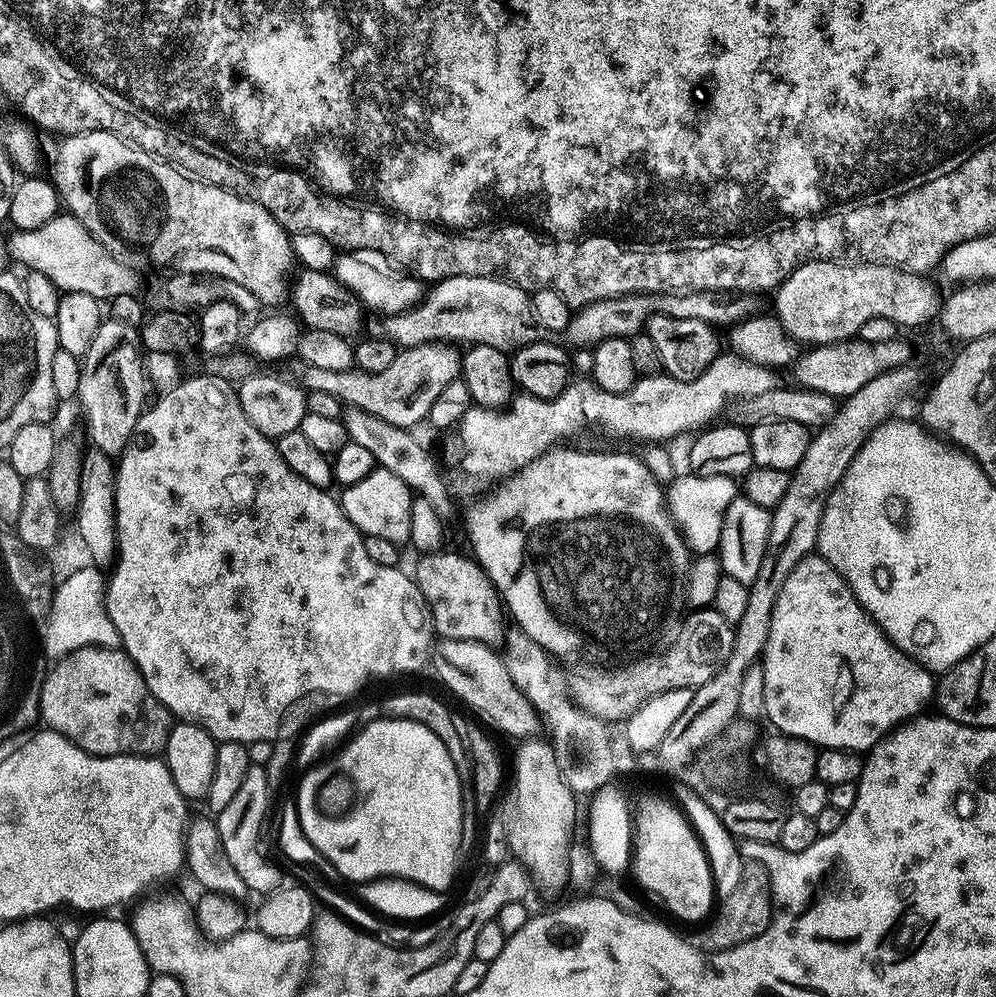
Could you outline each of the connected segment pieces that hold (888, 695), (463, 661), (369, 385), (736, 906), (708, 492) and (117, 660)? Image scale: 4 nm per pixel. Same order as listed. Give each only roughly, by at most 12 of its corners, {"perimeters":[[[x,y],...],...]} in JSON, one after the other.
{"perimeters":[[[819,554],[775,603],[767,723],[867,754],[938,685]],[[440,638],[430,664],[489,729],[528,738],[536,711],[503,655]],[[448,342],[397,351],[379,374],[306,366],[300,382],[412,430],[461,375]],[[747,861],[733,895],[704,932],[700,952],[727,952],[769,928],[769,874]],[[677,475],[668,509],[693,553],[715,553],[730,476]],[[120,648],[55,661],[39,719],[95,756],[163,753],[174,717]]]}

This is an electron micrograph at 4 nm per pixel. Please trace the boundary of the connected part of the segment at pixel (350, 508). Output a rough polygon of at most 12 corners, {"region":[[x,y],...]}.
{"region":[[378,466],[340,508],[364,536],[410,541],[414,493]]}

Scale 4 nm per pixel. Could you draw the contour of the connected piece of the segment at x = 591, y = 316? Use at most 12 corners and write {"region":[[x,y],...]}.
{"region":[[711,292],[599,300],[573,315],[566,339],[631,338],[653,312],[730,326],[744,298]]}

